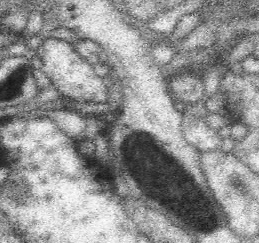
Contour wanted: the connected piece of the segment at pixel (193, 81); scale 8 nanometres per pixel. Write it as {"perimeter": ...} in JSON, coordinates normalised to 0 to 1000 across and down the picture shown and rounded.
{"perimeter":[[[707,296],[653,321],[653,366],[660,399],[680,428],[707,436],[745,436],[792,416],[815,391],[788,383],[788,342],[776,333],[776,305],[749,296]]]}

